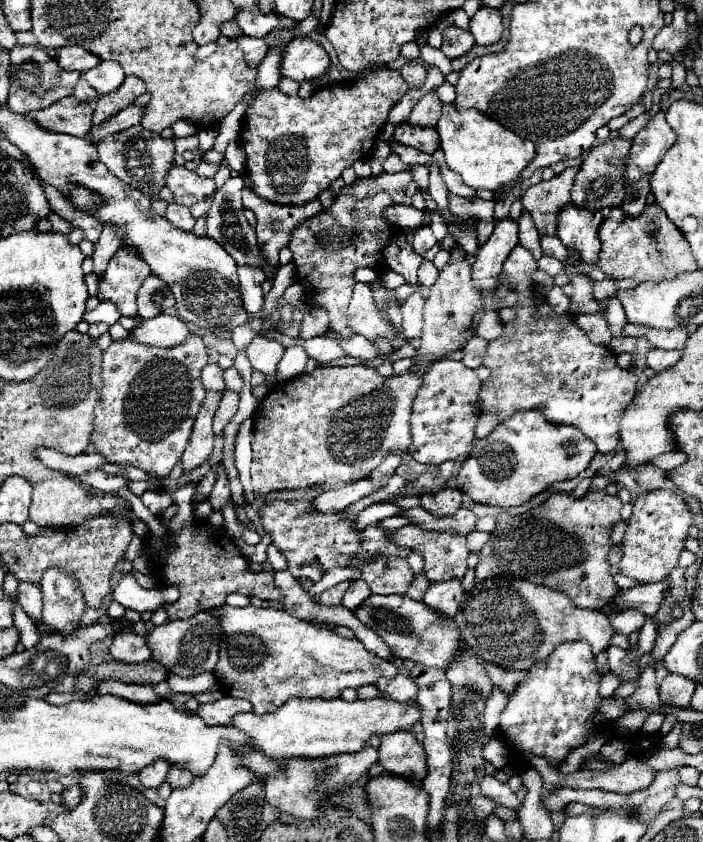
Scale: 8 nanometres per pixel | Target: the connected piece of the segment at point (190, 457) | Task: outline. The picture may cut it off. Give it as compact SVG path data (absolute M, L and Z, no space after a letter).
M206 392L206 398L202 402L202 408L196 416L194 422L194 430L190 436L190 442L182 454L182 464L184 464L184 472L196 468L198 464L206 462L208 456L212 454L212 446L214 446L214 432L212 432L212 418L216 412L216 406L222 398L222 392Z

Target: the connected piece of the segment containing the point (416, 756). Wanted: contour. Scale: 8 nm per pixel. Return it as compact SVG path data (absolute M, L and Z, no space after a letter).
M396 730L380 736L378 764L390 774L408 776L414 780L426 778L424 748L410 730Z

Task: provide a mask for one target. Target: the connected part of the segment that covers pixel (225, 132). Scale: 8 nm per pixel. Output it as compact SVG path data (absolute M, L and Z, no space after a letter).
M248 94L248 96L218 124L218 134L216 134L216 140L214 140L214 150L218 150L218 152L224 154L224 152L226 152L226 146L238 138L240 120L242 120L244 110L246 110L246 106L250 104L250 100L252 100L252 94Z

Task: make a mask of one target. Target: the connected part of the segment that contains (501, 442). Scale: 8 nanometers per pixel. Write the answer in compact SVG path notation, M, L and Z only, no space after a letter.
M522 410L500 422L486 438L474 442L456 478L460 490L468 492L474 502L508 508L528 502L554 482L578 476L588 468L594 454L594 442L578 428L546 422L542 410Z

